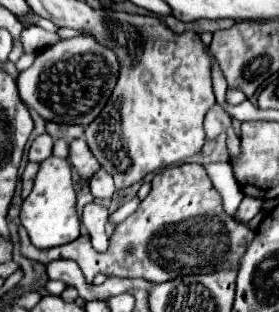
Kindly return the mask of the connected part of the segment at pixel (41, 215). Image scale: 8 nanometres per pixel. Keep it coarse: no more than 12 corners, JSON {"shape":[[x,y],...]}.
{"shape":[[68,160],[40,164],[20,220],[36,248],[80,236]]}

